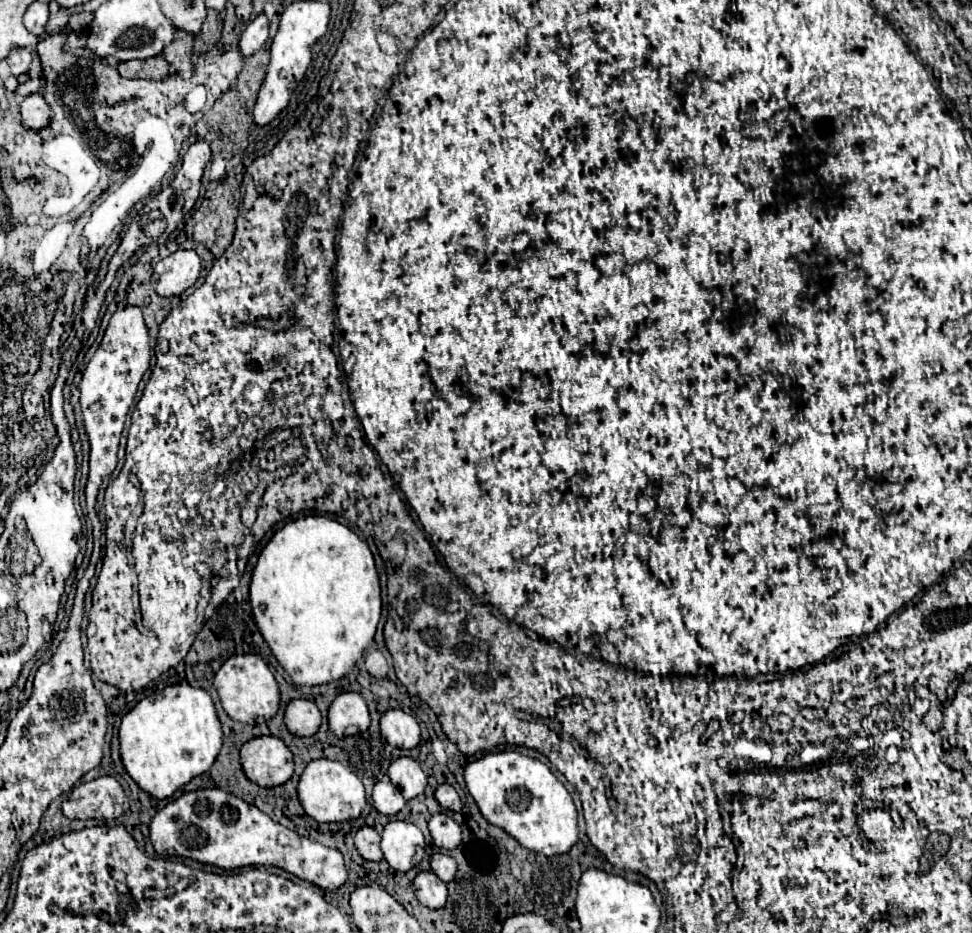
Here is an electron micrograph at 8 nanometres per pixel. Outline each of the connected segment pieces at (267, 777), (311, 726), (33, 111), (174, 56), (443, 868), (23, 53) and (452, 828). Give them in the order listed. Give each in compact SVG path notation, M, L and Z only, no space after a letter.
M257 736L241 746L241 766L251 782L275 788L293 776L293 754L281 738Z
M291 700L285 708L285 726L295 736L313 736L319 730L321 714L311 700Z
M29 94L21 102L21 118L23 118L23 126L39 130L51 118L51 108L47 106L41 94Z
M175 30L175 38L173 38L171 46L167 46L167 50L163 50L165 60L181 78L193 76L191 48L193 48L193 36L183 30Z
M435 852L431 854L431 870L443 880L443 882L451 882L455 876L455 860L451 856L447 856L445 852Z
M13 46L13 48L9 50L7 62L9 62L9 66L11 66L13 76L25 74L25 72L29 72L29 66L31 66L31 52L29 52L27 48Z
M441 812L433 814L429 820L429 832L431 832L433 844L443 850L451 850L461 844L461 828L447 814L441 814Z

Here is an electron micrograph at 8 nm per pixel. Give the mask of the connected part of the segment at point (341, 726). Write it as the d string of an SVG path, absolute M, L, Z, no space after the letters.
M343 692L329 706L329 730L333 736L344 738L361 734L369 728L369 710L361 694Z

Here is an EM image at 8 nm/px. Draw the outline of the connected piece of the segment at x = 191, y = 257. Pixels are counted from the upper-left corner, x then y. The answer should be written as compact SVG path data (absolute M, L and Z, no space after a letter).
M177 250L155 266L155 292L159 296L179 296L191 288L201 272L201 258L195 250Z

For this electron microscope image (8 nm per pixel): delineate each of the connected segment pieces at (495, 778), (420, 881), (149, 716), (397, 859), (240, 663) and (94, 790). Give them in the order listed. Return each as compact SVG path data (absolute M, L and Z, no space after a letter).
M511 750L489 752L483 758L467 764L465 784L481 814L529 850L555 856L569 852L579 840L577 808L571 794L553 776L553 772L535 758Z
M429 870L429 872L419 872L413 880L413 890L417 900L427 906L427 908L441 908L445 906L447 900L447 886Z
M191 684L165 686L159 694L139 700L119 726L119 750L127 774L137 786L159 798L169 798L195 776L207 772L221 750L221 722L211 696Z
M393 820L381 834L383 858L397 872L407 872L421 862L425 854L425 838L411 822Z
M241 654L231 656L221 664L221 668L215 672L213 686L219 694L221 706L227 712L229 718L237 722L251 722L251 718L265 718L271 720L277 714L279 708L279 688L275 682L275 676L267 668L261 656L255 654Z
M113 776L77 784L63 800L63 814L79 820L113 820L129 810L129 800Z

